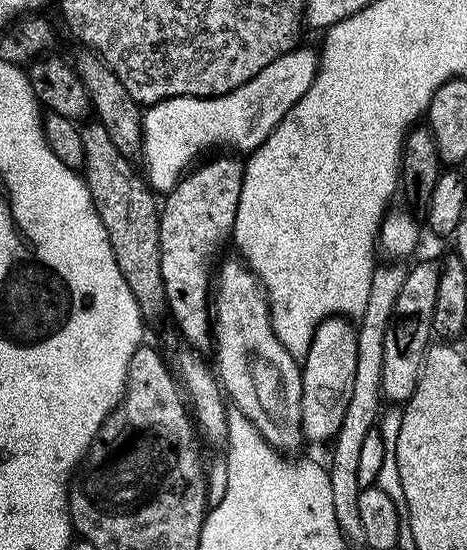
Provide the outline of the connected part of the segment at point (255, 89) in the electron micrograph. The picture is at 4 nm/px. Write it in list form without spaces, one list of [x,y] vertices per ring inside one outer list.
[[[297,46],[280,55],[254,78],[221,96],[175,96],[145,107],[142,172],[152,192],[164,194],[175,188],[201,159],[199,156],[211,148],[235,150],[240,154],[251,154],[260,148],[316,77],[319,53],[304,47]]]

